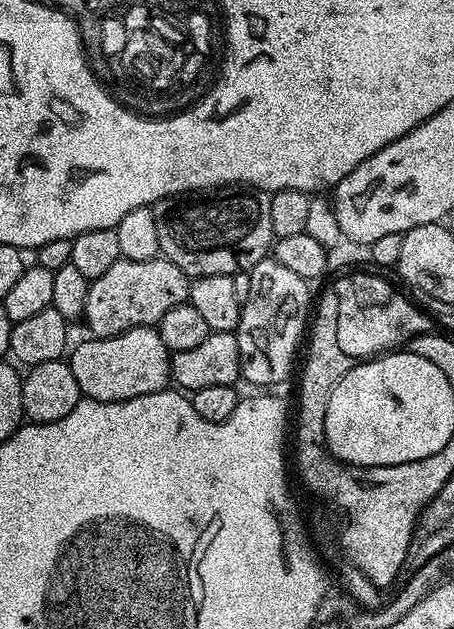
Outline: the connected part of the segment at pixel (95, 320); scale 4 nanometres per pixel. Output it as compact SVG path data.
M163 257L148 261L120 258L102 277L89 282L82 323L98 339L114 337L132 327L156 327L170 309L188 302L189 286L190 276L178 269L174 261Z

